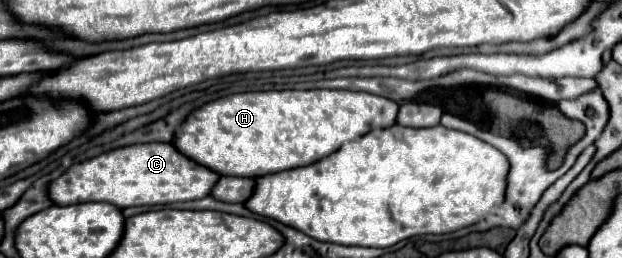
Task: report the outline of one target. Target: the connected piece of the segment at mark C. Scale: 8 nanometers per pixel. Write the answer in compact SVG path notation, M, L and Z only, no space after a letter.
M151 142L123 146L91 160L79 162L63 172L49 184L49 200L53 204L77 204L77 202L109 202L117 208L127 206L157 206L171 202L185 202L209 196L209 186L217 180L217 174L201 164L193 164L187 156L177 152L173 144Z

